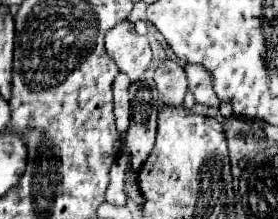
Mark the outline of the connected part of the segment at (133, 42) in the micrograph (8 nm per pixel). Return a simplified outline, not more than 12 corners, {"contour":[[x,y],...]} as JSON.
{"contour":[[130,21],[108,31],[106,51],[120,73],[140,79],[152,59]]}

